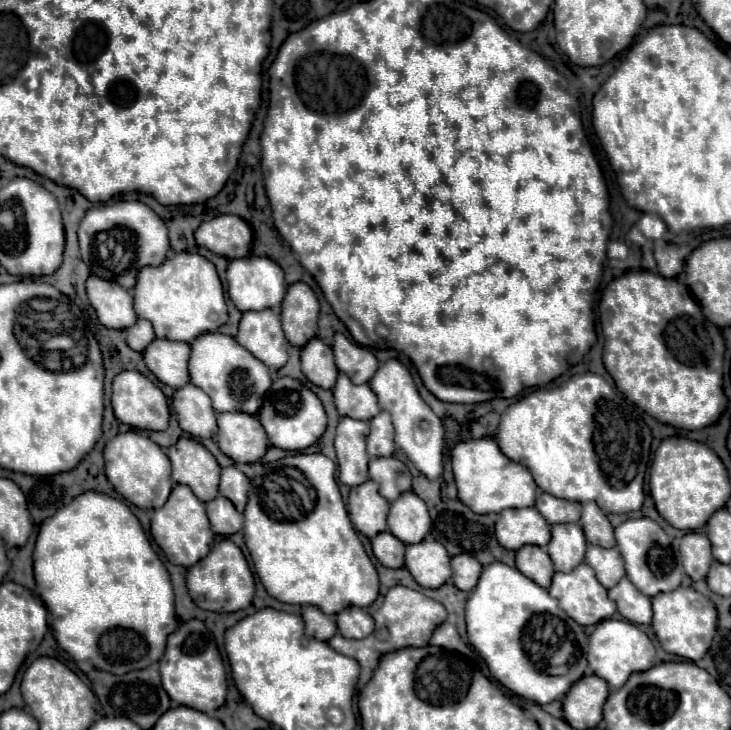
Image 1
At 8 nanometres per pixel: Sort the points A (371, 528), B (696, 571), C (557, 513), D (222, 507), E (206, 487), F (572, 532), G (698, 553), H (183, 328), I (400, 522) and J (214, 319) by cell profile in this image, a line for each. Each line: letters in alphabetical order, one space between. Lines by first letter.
A
B G
C
D
E
F
H J
I

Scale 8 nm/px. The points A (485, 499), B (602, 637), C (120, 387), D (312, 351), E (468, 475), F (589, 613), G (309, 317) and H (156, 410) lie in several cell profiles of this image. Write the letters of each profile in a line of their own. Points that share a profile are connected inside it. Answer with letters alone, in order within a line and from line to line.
A E
B
C H
D
F
G

